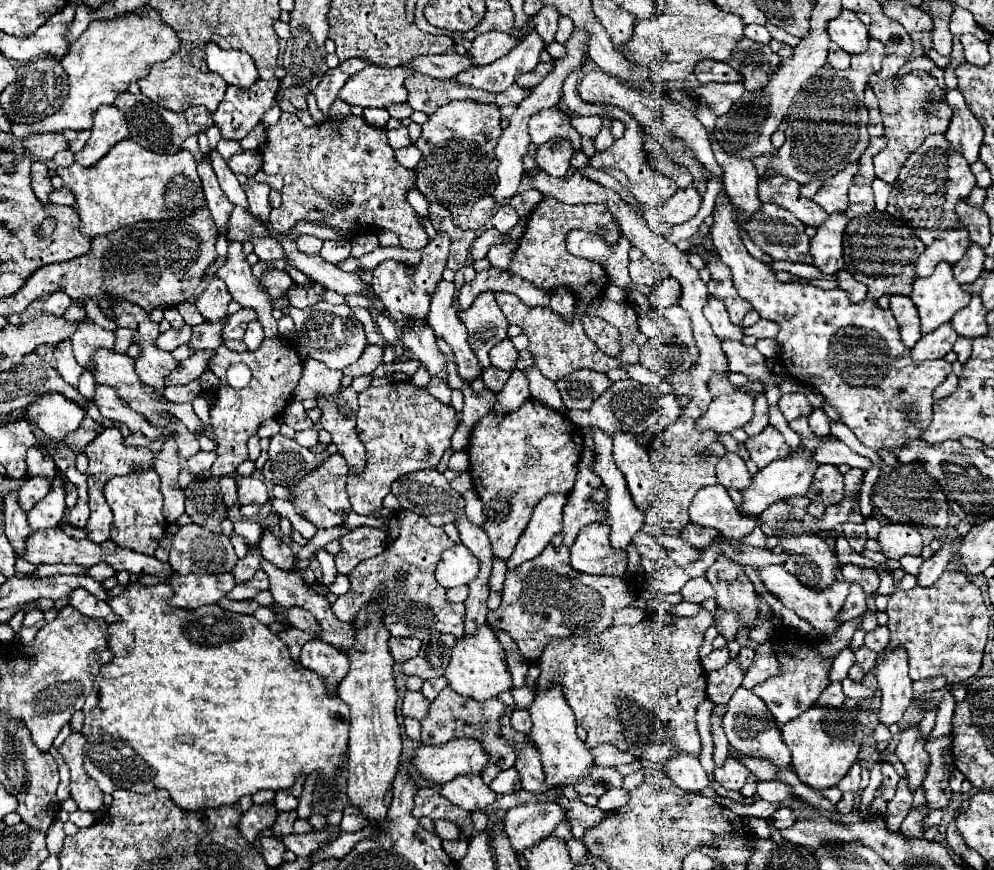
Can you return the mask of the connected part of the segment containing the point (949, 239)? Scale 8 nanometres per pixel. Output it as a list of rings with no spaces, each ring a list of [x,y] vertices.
[[[944,229],[940,231],[940,237],[934,239],[930,247],[918,257],[916,263],[916,277],[928,277],[932,275],[936,263],[948,261],[950,265],[958,263],[966,249],[970,247],[970,239],[966,237],[966,229]]]

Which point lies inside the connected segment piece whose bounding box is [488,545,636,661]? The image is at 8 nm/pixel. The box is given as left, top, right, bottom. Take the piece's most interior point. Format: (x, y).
(544, 598)

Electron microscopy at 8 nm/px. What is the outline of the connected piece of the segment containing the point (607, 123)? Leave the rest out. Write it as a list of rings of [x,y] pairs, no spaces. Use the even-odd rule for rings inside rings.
[[[602,117],[602,129],[598,133],[598,137],[594,139],[594,145],[596,145],[596,151],[604,151],[608,149],[612,143],[614,143],[614,137],[610,133],[610,127],[612,127],[612,117]]]

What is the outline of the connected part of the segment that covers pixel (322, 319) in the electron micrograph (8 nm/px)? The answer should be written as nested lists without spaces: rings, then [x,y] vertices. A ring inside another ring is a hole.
[[[318,301],[306,309],[286,307],[290,317],[296,323],[296,337],[300,345],[306,349],[308,357],[326,363],[330,369],[344,369],[350,363],[358,361],[364,347],[368,345],[364,335],[364,325],[354,317],[348,305],[332,305],[326,301]]]

